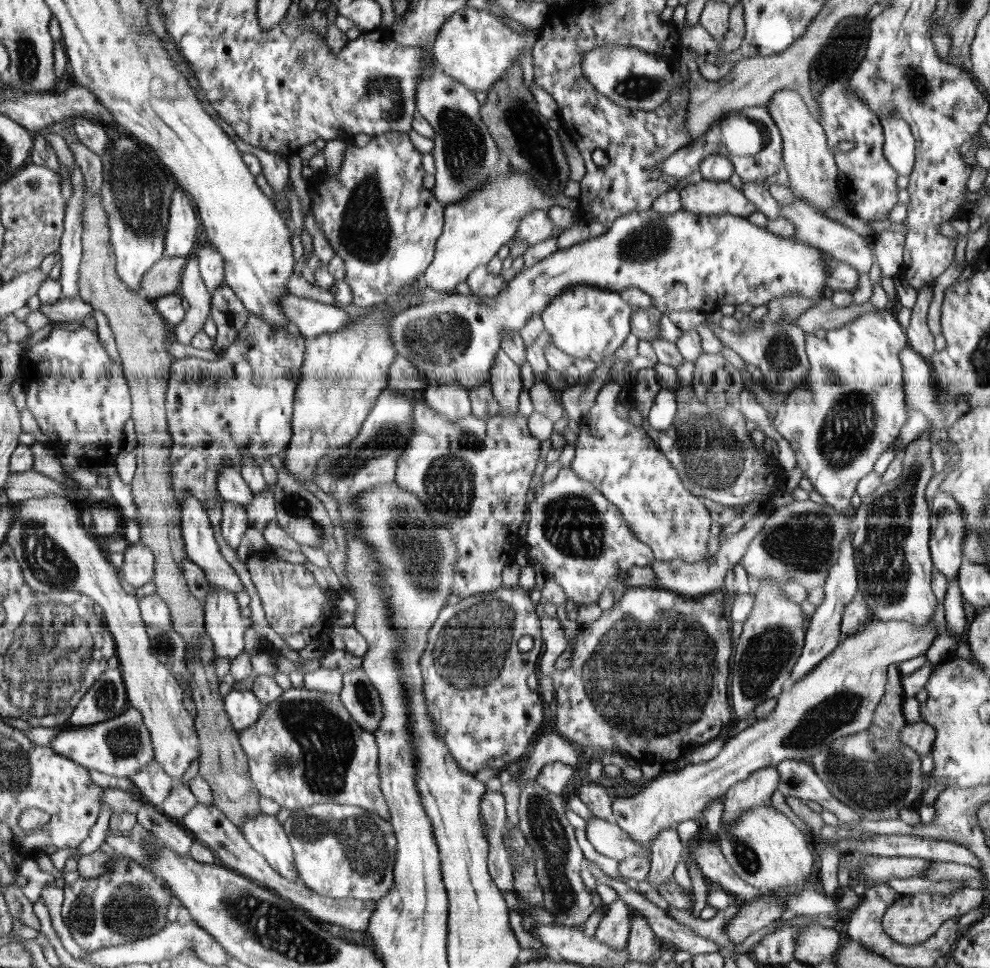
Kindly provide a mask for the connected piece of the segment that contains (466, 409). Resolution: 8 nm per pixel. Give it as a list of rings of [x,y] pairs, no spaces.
[[[428,384],[425,389],[428,406],[447,420],[459,420],[470,414],[470,400],[468,389],[457,384]]]

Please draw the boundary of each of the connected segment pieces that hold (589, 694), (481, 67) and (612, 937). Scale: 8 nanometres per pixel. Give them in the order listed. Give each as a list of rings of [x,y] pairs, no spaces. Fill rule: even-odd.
[[[627,587],[624,597],[614,603],[609,609],[602,611],[602,615],[591,624],[578,626],[575,637],[576,642],[572,646],[572,665],[566,670],[558,671],[554,668],[558,646],[556,646],[556,617],[550,617],[546,613],[543,616],[543,638],[546,650],[541,654],[538,662],[538,676],[550,676],[554,686],[554,698],[556,700],[556,730],[565,739],[572,740],[586,751],[596,752],[597,750],[612,750],[615,748],[632,757],[637,764],[664,764],[668,761],[677,761],[680,756],[690,752],[694,742],[698,745],[706,744],[719,734],[722,726],[732,722],[732,707],[728,700],[728,689],[726,686],[731,668],[728,668],[728,660],[732,655],[732,640],[730,640],[730,624],[724,616],[723,606],[724,594],[716,591],[698,598],[686,598],[665,589],[651,587]]]
[[[466,6],[456,12],[444,26],[440,26],[440,34],[433,40],[430,52],[440,70],[447,76],[462,82],[471,90],[486,92],[504,78],[514,61],[521,60],[524,46],[528,49],[528,46],[533,47],[537,41],[532,31],[517,34],[490,11]]]
[[[619,897],[610,903],[606,914],[598,924],[595,938],[608,946],[608,949],[622,950],[627,946],[631,911],[626,898]]]

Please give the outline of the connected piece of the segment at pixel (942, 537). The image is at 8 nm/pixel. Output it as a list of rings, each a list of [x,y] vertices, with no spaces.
[[[936,492],[930,502],[930,555],[948,582],[957,577],[964,558],[966,521],[962,507],[949,492]]]

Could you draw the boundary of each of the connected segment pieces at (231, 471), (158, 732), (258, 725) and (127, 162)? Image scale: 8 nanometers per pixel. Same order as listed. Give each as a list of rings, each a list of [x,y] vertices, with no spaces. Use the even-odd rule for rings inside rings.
[[[225,462],[225,468],[217,476],[217,490],[223,501],[229,501],[247,507],[253,499],[253,492],[243,479],[241,472],[231,462]]]
[[[52,493],[42,498],[29,498],[28,500],[18,501],[12,526],[6,534],[5,544],[8,544],[14,552],[15,558],[20,562],[19,565],[22,567],[28,586],[31,586],[34,590],[38,590],[40,593],[54,593],[56,590],[76,590],[88,594],[88,596],[96,597],[102,602],[102,618],[105,619],[105,625],[114,635],[116,647],[119,648],[117,656],[127,690],[128,703],[140,709],[143,714],[145,725],[151,732],[151,742],[155,751],[154,760],[162,765],[162,768],[175,782],[180,783],[182,775],[190,768],[190,764],[196,758],[199,758],[202,749],[195,719],[184,708],[182,703],[184,693],[178,679],[171,673],[169,667],[154,656],[147,635],[147,626],[142,620],[142,611],[139,609],[136,597],[124,592],[118,579],[117,569],[112,566],[111,562],[106,560],[100,546],[80,526],[76,506],[68,500],[67,496]]]
[[[292,687],[266,705],[259,720],[251,728],[240,731],[240,742],[260,796],[272,798],[281,807],[293,812],[322,803],[359,806],[391,822],[391,813],[379,777],[378,743],[375,736],[364,732],[352,718],[339,695]]]
[[[123,136],[113,138],[112,144],[107,150],[105,156],[101,157],[103,170],[103,183],[101,187],[101,197],[103,198],[103,205],[107,210],[106,214],[109,216],[109,226],[111,229],[111,243],[115,251],[115,269],[122,278],[123,283],[133,292],[138,292],[141,296],[141,282],[145,278],[145,274],[152,269],[153,265],[166,256],[166,242],[168,210],[170,208],[170,196],[173,196],[174,175],[170,176],[164,174],[160,168],[162,166],[160,159],[154,156],[151,149],[143,142],[135,140],[132,136]]]

